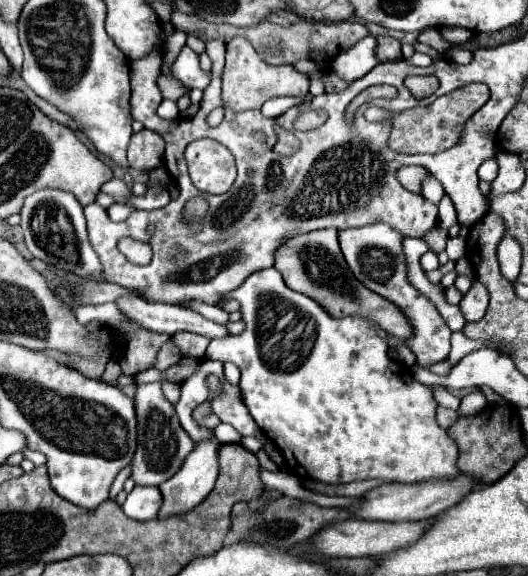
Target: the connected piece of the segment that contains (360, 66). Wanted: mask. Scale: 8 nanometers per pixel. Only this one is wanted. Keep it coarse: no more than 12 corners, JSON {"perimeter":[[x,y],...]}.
{"perimeter":[[368,35],[330,63],[344,81],[370,73],[376,59],[376,37]]}

